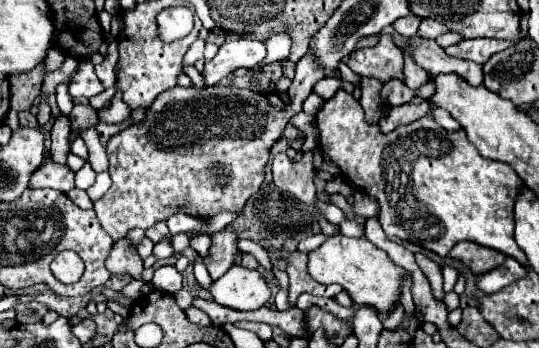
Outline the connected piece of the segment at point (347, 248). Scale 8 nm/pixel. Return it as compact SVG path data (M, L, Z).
M343 234L329 236L317 250L309 252L309 274L321 284L341 284L355 304L369 304L385 314L399 300L399 280L405 270L391 262L387 252L373 246L365 236L349 238Z

